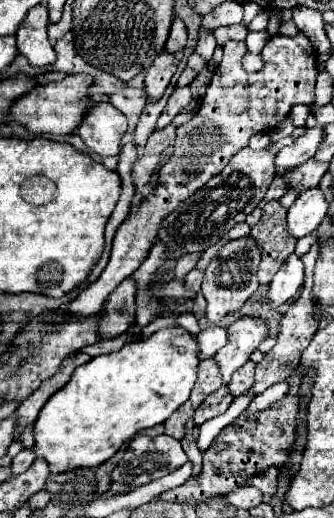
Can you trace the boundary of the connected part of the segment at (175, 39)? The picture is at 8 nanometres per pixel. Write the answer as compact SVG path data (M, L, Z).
M176 16L174 22L172 22L170 38L168 38L168 42L166 42L166 50L170 50L170 52L180 52L180 50L184 50L184 46L186 46L186 36L188 36L188 30L186 30L184 22Z

